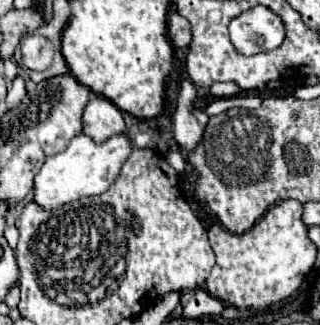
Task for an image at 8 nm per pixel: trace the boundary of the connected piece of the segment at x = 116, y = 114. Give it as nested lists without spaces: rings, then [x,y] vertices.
[[[93,95],[83,113],[83,133],[101,143],[117,133],[125,131],[125,121],[121,111],[105,97]]]

